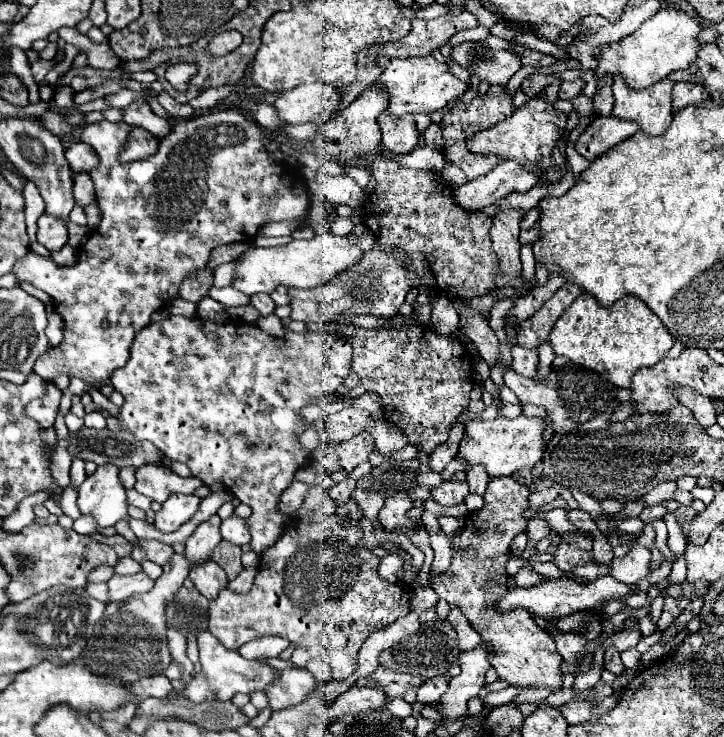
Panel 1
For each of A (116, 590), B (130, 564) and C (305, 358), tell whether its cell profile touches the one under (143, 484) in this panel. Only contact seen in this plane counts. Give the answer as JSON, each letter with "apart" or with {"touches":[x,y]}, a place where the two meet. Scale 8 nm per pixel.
{"A":"apart","B":"apart","C":{"touches":[198,478]}}

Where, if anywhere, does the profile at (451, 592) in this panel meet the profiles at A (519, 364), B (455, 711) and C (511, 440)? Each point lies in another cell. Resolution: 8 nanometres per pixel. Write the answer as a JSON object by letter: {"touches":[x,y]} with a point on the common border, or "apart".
{"A":"apart","B":{"touches":[487,652]},"C":{"touches":[501,476]}}

